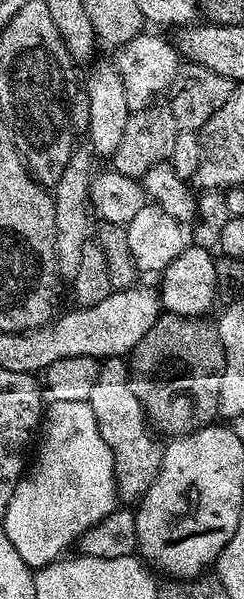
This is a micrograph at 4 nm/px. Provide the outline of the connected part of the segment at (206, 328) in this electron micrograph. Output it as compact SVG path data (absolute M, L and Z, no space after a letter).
M161 314L131 353L132 388L142 405L144 418L161 436L189 435L200 427L215 424L220 415L224 346L219 326L210 320Z

